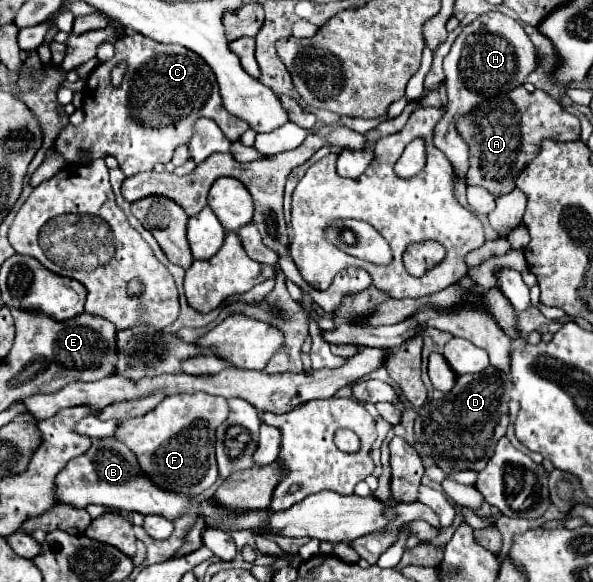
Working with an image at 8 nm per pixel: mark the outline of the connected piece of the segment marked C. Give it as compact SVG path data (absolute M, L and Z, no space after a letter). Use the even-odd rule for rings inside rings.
M129 33L121 39L115 41L115 55L113 59L99 63L89 79L85 81L85 89L83 89L83 113L85 113L85 121L77 127L67 125L61 135L55 141L55 151L63 155L63 159L67 163L79 163L81 155L89 155L91 159L97 157L115 157L119 161L121 171L125 173L125 177L133 177L137 173L143 171L153 171L153 167L157 163L169 163L169 161L157 161L157 159L165 159L165 157L173 157L175 149L177 149L177 139L179 139L179 131L175 127L175 119L171 117L171 109L179 109L183 107L183 103L179 101L165 101L161 95L185 95L185 145L189 143L191 135L193 135L193 123L197 121L197 117L209 117L213 121L217 121L217 125L221 127L221 131L225 133L225 137L233 143L239 141L239 137L247 131L245 121L241 119L233 119L221 101L219 95L219 85L215 79L215 73L211 71L211 67L193 51L189 51L187 47L181 45L165 45L165 43L157 43L141 33ZM121 59L125 59L129 63L129 71L125 75L125 81L119 89L115 89L109 79L111 79L111 69L115 67L115 63L119 63Z

